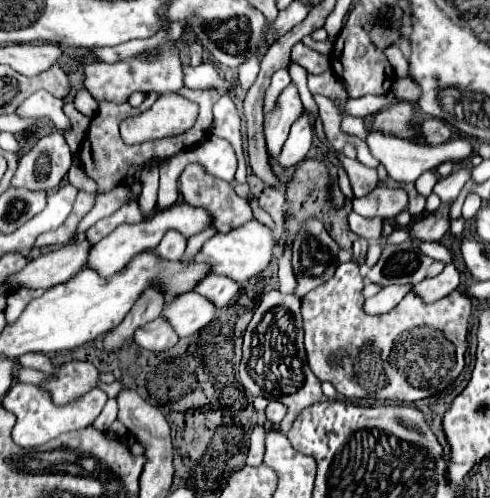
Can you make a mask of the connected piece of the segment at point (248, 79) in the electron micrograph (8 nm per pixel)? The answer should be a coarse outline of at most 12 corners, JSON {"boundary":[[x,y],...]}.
{"boundary":[[260,53],[238,65],[238,81],[244,91],[258,75]]}

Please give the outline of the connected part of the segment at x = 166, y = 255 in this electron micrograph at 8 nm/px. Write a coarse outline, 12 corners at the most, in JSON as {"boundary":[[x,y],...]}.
{"boundary":[[166,231],[154,253],[168,261],[180,261],[186,237]]}

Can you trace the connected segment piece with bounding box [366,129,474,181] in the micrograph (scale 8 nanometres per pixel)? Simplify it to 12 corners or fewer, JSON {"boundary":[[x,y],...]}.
{"boundary":[[382,131],[366,145],[396,181],[474,155],[466,139],[426,145]]}

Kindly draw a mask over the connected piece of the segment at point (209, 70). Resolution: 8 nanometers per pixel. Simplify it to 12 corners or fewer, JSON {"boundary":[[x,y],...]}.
{"boundary":[[184,65],[184,87],[222,89],[215,65]]}

